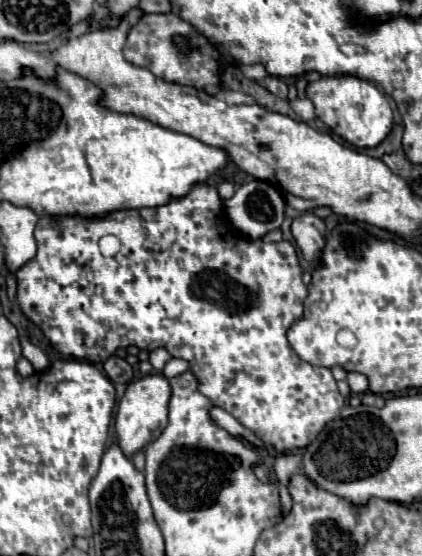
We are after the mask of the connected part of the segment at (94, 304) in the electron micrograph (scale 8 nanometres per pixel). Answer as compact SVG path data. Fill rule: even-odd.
M206 183L196 185L186 197L170 201L168 205L162 207L148 207L148 209L130 209L130 211L114 211L108 213L104 219L92 217L80 217L80 215L44 215L40 217L34 237L38 243L38 253L34 259L30 259L26 265L22 265L16 271L16 279L18 279L18 303L22 313L36 323L44 335L50 339L50 343L68 357L76 357L88 363L104 363L108 357L114 355L116 349L120 347L138 347L138 349L158 349L164 347L172 357L178 359L186 359L190 363L190 371L198 377L200 381L200 391L220 409L228 411L230 415L234 415L244 427L248 427L260 441L264 441L266 445L274 447L276 451L292 451L292 449L300 449L306 447L320 431L326 423L330 423L334 417L338 417L340 409L346 405L344 397L338 393L336 381L330 373L330 369L326 367L314 367L310 363L304 363L288 345L286 339L286 331L288 327L298 321L302 317L304 311L304 299L308 295L306 285L302 283L302 271L298 265L298 257L296 257L296 249L288 243L288 241L280 241L280 243L266 243L262 239L250 241L250 239L238 239L232 237L232 233L226 231L226 227L222 227L220 219L220 211L210 211L210 207L222 207L222 199L218 197L218 189ZM102 235L116 235L122 241L120 251L116 253L116 257L102 257L100 249L98 249L98 239ZM72 315L82 315L82 329L72 321Z

